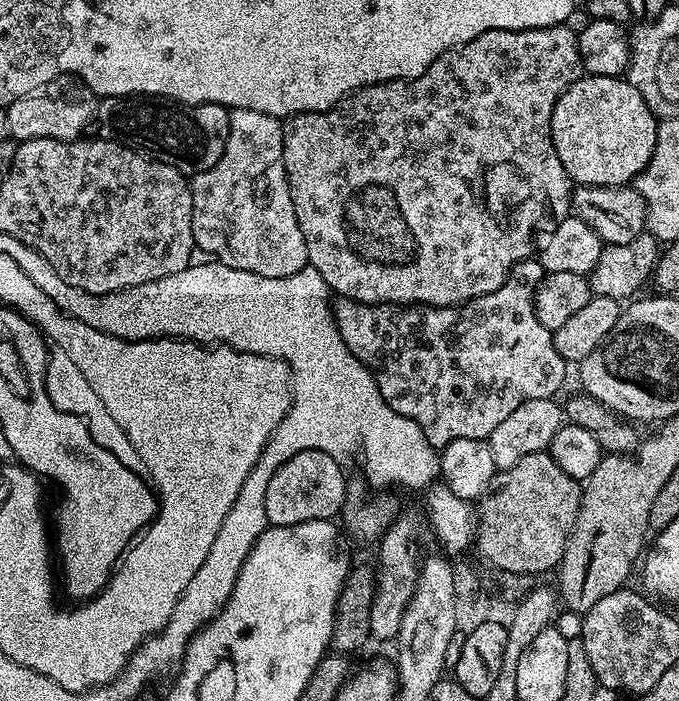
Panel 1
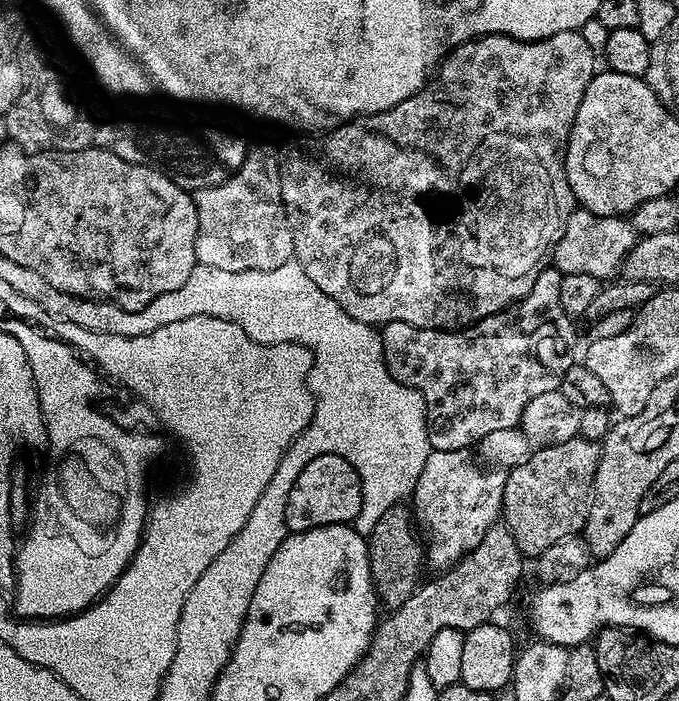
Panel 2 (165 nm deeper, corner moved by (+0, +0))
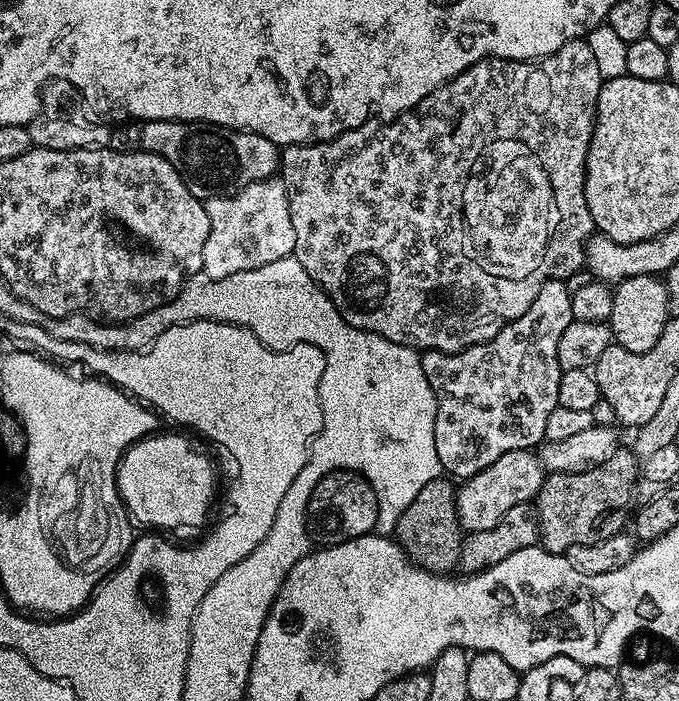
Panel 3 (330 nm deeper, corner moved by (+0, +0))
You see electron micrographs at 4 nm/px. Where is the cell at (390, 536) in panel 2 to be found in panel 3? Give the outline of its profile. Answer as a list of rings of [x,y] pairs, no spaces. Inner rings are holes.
[[[443,475],[434,478],[434,482],[426,482],[418,498],[414,498],[414,502],[410,502],[406,510],[402,510],[402,518],[398,518],[396,523],[396,543],[416,567],[425,568],[427,572],[452,574],[461,563],[460,551],[465,533],[456,513],[456,489],[457,485]]]

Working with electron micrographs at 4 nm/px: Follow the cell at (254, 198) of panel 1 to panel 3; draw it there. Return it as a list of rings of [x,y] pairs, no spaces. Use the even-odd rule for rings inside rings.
[[[279,178],[271,180],[259,180],[250,186],[246,186],[237,192],[235,196],[215,196],[214,199],[205,203],[204,209],[210,218],[210,234],[206,234],[206,246],[202,250],[202,262],[204,267],[202,269],[203,275],[221,280],[222,278],[230,278],[230,274],[242,274],[246,270],[258,270],[262,266],[270,266],[270,262],[278,262],[278,258],[286,258],[294,253],[294,222],[290,222],[290,202],[288,201],[288,191],[284,185],[284,181]]]

